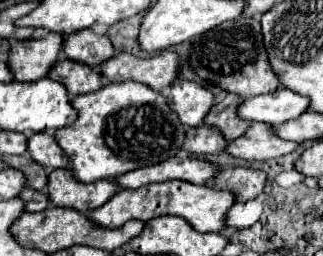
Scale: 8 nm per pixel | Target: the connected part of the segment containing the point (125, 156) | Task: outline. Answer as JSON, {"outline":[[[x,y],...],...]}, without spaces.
{"outline":[[[136,81],[108,83],[100,91],[74,97],[72,105],[76,105],[78,109],[78,119],[74,121],[74,125],[58,129],[56,141],[68,155],[72,169],[74,169],[74,177],[82,183],[94,183],[100,179],[116,179],[132,169],[162,163],[174,157],[182,149],[186,127],[180,123],[176,113],[170,109],[166,97],[144,83],[136,83]]]}

